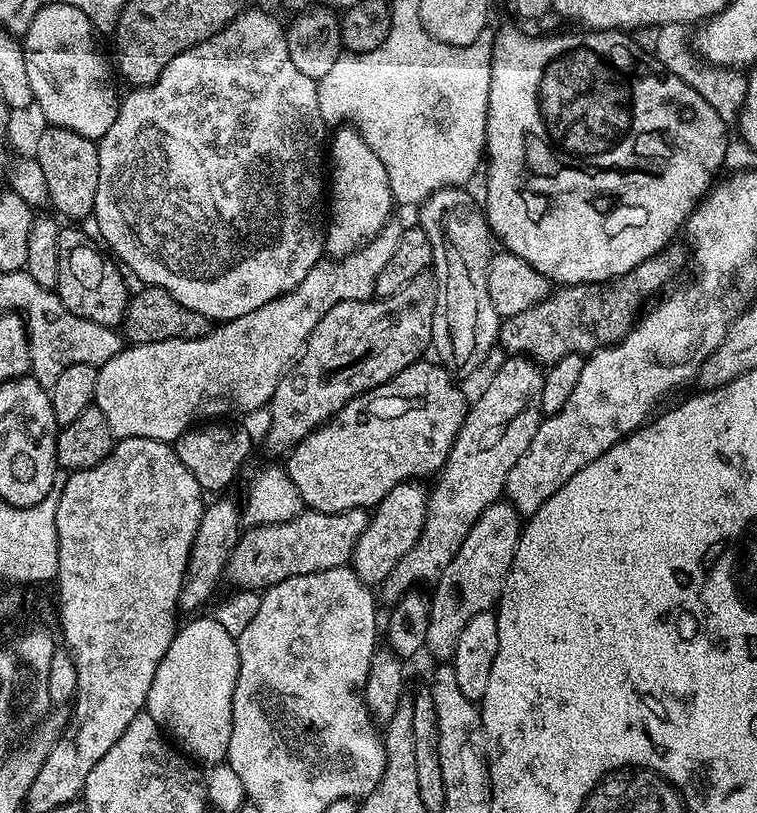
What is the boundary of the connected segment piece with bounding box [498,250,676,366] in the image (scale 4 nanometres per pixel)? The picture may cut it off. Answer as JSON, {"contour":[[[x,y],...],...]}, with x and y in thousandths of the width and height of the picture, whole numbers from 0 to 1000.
{"contour":[[[878,308],[868,315],[860,315],[857,320],[838,327],[838,332],[814,344],[797,344],[794,349],[752,349],[725,358],[720,369],[712,369],[709,374],[700,376],[700,381],[690,381],[690,386],[672,389],[662,397],[659,427],[666,427],[667,434],[686,435],[707,443],[715,450],[728,450],[760,433],[781,435],[790,428],[801,428],[814,422],[840,397],[847,380],[889,348],[886,344],[893,335],[893,320],[885,311],[886,309]]]}

